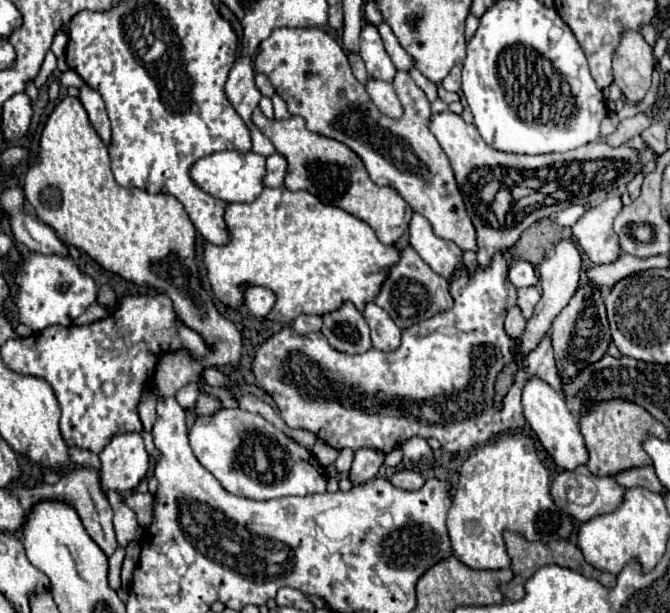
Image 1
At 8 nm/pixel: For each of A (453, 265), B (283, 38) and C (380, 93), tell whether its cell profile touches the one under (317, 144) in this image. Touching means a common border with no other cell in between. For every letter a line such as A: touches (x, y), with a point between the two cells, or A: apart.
A: touches (409, 223)
B: touches (358, 157)
C: apart

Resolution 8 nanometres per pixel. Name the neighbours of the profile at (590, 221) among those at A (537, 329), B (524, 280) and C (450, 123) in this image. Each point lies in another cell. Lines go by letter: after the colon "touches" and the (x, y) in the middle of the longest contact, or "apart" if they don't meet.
A: touches (576, 243)
B: apart
C: touches (603, 200)

